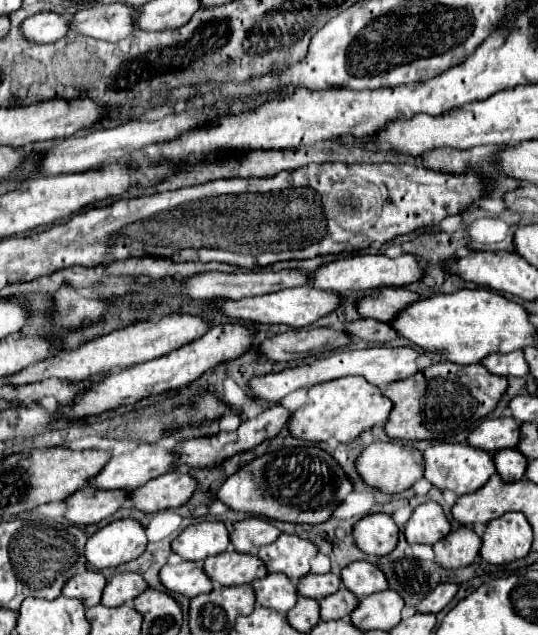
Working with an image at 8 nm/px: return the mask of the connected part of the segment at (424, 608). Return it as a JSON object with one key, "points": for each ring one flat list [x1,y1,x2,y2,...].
{"points":[[442,583,433,589,419,605,415,605,417,613,439,613,458,592,459,585]]}

